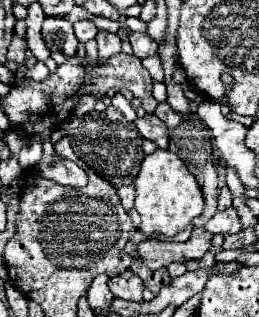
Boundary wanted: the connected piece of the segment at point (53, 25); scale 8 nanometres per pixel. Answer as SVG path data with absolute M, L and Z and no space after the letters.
M46 18L42 24L42 38L52 52L62 52L64 56L76 54L78 38L74 36L72 22L62 18Z

